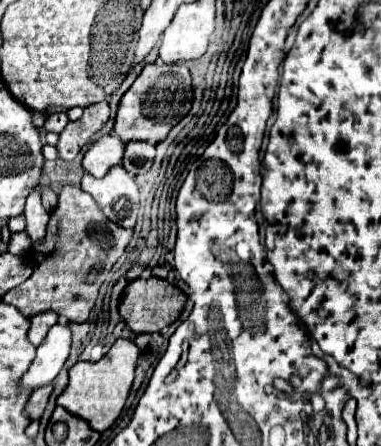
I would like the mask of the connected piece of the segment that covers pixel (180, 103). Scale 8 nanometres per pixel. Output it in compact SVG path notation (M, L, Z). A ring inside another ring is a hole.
M153 62L145 64L133 86L123 94L117 116L115 116L115 126L113 132L123 140L145 140L151 144L157 144L165 140L169 130L189 112L191 108L191 76L185 66L177 64L163 64L163 62Z

